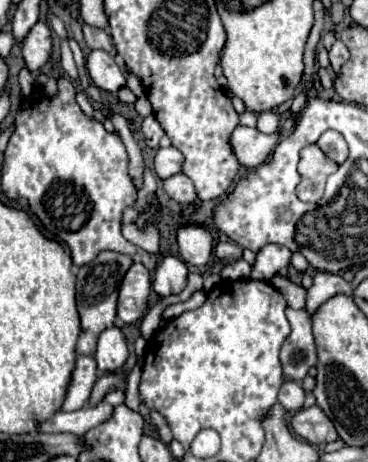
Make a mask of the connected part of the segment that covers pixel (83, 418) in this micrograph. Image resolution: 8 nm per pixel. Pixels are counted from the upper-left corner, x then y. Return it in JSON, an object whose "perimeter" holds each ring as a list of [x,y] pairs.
{"perimeter":[[[112,391],[106,399],[96,407],[82,407],[72,413],[56,413],[48,421],[38,423],[40,433],[80,433],[84,435],[88,429],[106,421],[112,415],[112,409],[124,401],[122,391]]]}

